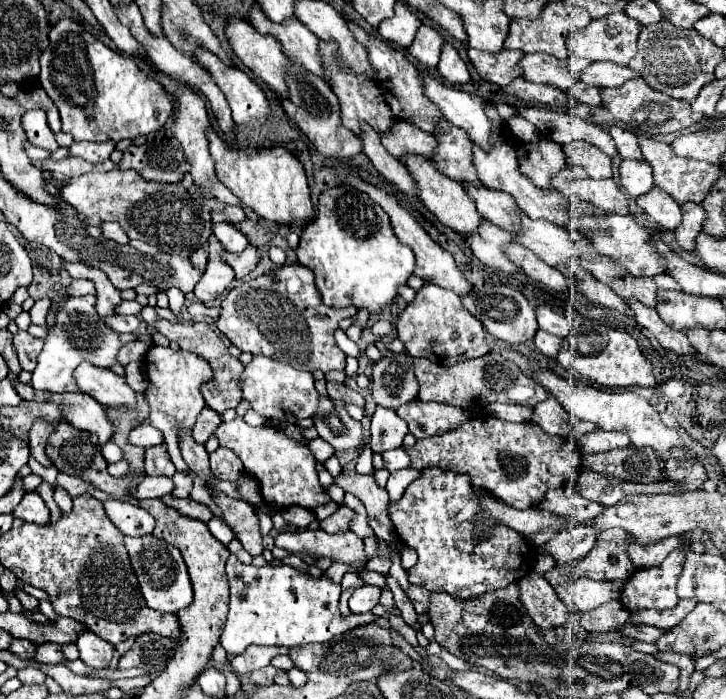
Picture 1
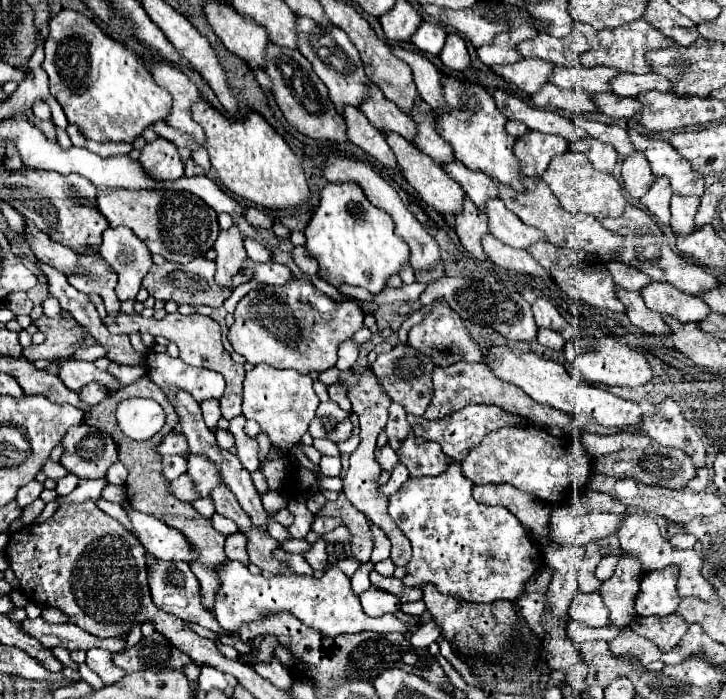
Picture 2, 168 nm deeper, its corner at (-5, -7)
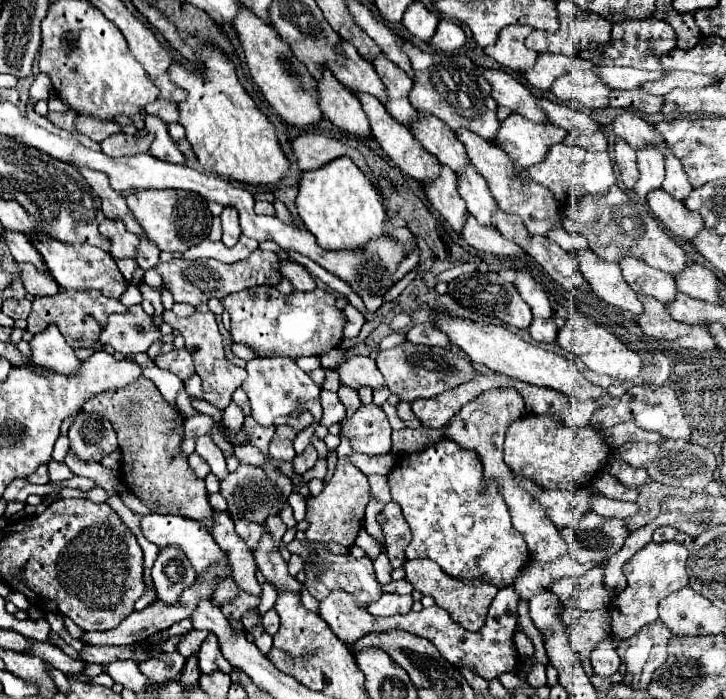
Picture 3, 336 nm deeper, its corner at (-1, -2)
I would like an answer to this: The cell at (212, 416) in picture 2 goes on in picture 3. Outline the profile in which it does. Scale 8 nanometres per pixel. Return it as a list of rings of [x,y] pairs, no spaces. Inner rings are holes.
[[[193,375],[189,381],[185,381],[185,389],[189,393],[189,397],[197,397],[197,399],[203,399],[203,389],[201,389],[201,379],[197,375]]]

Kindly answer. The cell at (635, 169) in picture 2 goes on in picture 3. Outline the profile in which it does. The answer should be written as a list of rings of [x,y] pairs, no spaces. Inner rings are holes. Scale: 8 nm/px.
[[[615,139],[615,163],[619,167],[619,175],[621,175],[621,181],[625,183],[627,189],[631,189],[639,177],[639,171],[637,171],[637,155],[635,155],[635,149],[629,147],[629,143],[625,143],[623,139]]]

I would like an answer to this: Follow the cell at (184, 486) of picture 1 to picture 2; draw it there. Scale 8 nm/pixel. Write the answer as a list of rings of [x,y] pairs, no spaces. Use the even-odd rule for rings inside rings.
[[[189,454],[189,466],[187,466],[187,474],[191,476],[193,484],[195,484],[195,492],[205,498],[209,496],[209,492],[221,484],[221,478],[219,478],[219,472],[217,468],[205,460],[203,456],[195,456],[195,454]]]

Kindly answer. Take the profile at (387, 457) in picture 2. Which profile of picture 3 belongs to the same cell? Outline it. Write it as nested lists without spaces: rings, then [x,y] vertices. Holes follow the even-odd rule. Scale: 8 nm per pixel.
[[[373,403],[363,405],[353,417],[339,423],[341,435],[349,439],[353,451],[381,455],[391,451],[391,425],[385,411]]]

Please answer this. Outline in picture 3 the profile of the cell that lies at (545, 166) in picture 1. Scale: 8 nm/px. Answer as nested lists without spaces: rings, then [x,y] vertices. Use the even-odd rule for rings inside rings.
[[[517,113],[501,121],[501,131],[493,141],[501,147],[517,167],[531,167],[545,159],[551,145],[565,141],[567,131],[551,123],[533,123]]]

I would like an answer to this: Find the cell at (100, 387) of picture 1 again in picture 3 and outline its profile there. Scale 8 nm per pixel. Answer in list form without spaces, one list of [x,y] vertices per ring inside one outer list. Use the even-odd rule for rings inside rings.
[[[49,325],[45,331],[33,335],[29,345],[33,351],[31,361],[35,365],[53,369],[63,375],[73,375],[79,371],[79,359],[59,333],[57,325]]]

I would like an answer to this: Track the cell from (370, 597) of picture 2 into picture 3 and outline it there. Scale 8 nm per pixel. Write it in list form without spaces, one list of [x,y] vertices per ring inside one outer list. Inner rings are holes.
[[[381,595],[379,601],[371,603],[367,609],[377,617],[391,617],[391,615],[407,615],[411,611],[413,597],[411,595]]]

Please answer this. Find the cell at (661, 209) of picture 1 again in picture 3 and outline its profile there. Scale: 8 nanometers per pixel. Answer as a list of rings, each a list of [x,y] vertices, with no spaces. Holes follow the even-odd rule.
[[[645,147],[645,149],[637,151],[637,167],[639,167],[639,179],[633,187],[633,191],[645,199],[647,193],[653,189],[659,189],[665,179],[661,151],[657,151],[657,147]]]

